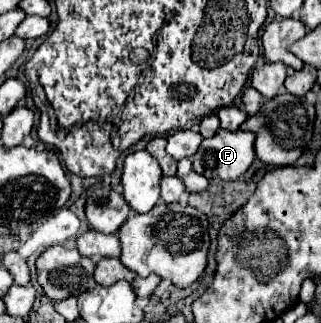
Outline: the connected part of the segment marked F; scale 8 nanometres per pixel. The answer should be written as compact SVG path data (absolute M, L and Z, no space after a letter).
M223 130L205 138L199 150L191 156L193 168L205 178L221 178L225 182L239 178L255 160L255 134L247 130Z

